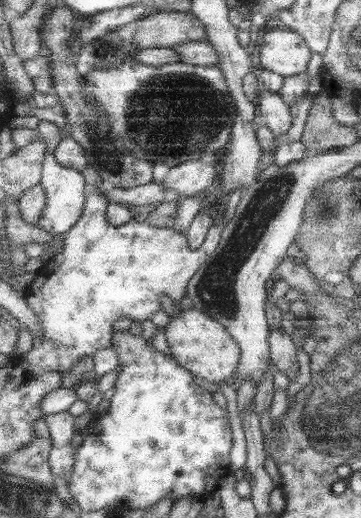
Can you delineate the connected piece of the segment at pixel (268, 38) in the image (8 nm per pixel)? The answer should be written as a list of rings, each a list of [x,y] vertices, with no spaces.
[[[279,23],[266,29],[262,45],[263,70],[286,78],[298,76],[309,69],[312,49],[308,41],[294,30]]]

